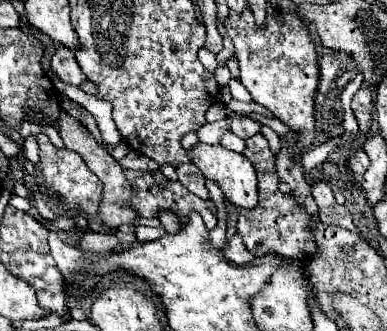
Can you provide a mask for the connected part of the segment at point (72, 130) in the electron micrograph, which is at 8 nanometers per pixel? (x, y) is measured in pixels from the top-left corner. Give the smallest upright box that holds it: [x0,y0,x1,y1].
[54,110,136,226]

